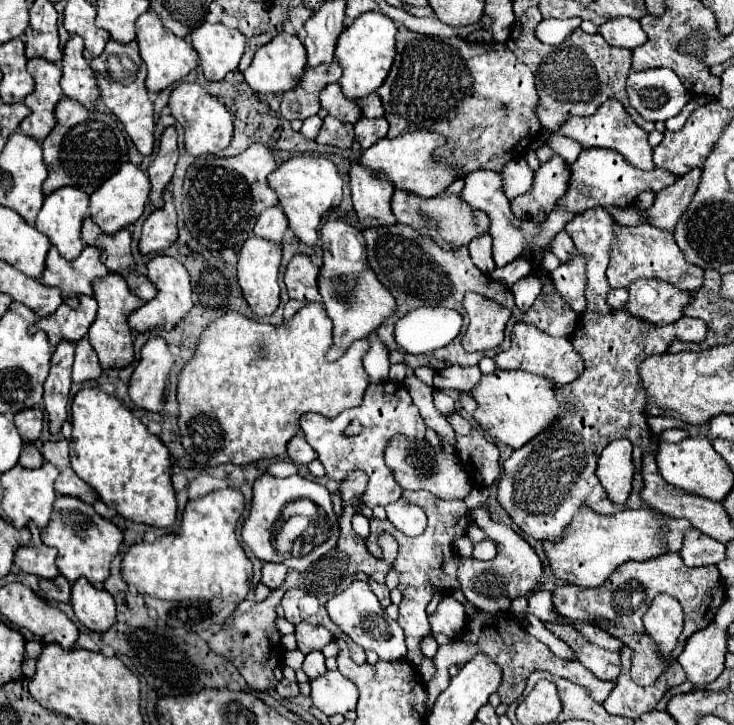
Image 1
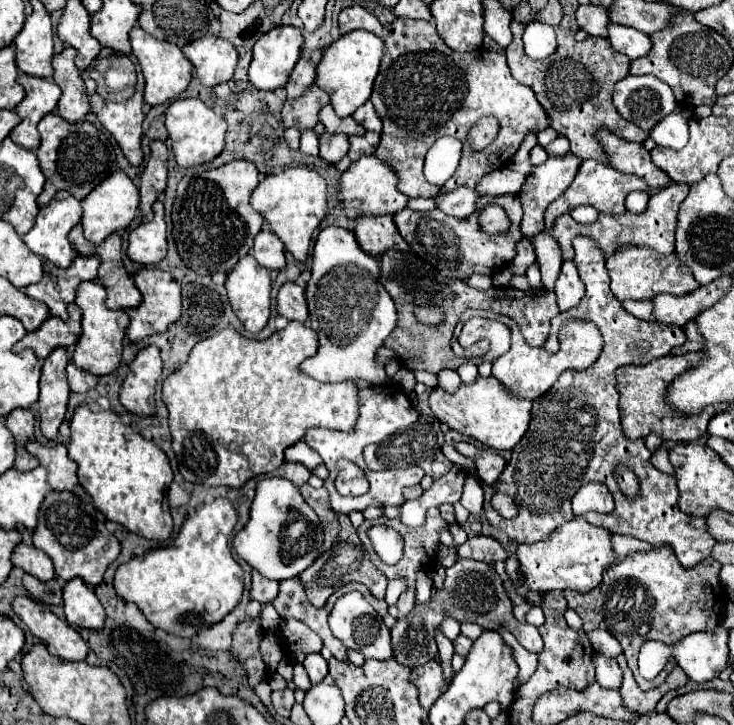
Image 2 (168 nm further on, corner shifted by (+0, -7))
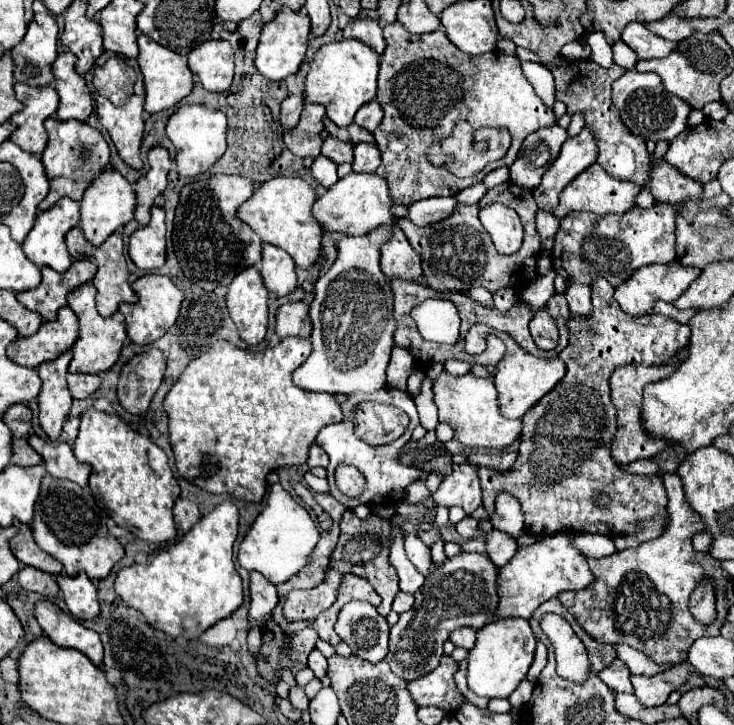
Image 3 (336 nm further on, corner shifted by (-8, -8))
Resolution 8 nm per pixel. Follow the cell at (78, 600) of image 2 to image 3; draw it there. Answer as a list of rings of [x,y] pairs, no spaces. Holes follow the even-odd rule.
[[[85,574],[77,576],[57,576],[57,584],[63,592],[65,604],[69,612],[79,620],[93,620],[99,614],[99,602],[97,602],[97,590],[91,584],[91,580]]]

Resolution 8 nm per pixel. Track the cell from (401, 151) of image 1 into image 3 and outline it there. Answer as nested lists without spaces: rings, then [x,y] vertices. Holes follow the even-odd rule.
[[[347,174],[345,178],[337,180],[321,198],[315,200],[311,208],[313,220],[319,222],[323,230],[341,232],[347,236],[365,236],[367,232],[375,230],[381,224],[389,224],[391,218],[391,200],[385,180],[377,174]]]

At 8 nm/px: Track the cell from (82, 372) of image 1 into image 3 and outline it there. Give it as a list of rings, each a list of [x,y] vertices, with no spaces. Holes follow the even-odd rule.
[[[67,374],[67,384],[69,384],[69,392],[73,398],[85,400],[99,388],[101,378],[89,376],[89,374]]]

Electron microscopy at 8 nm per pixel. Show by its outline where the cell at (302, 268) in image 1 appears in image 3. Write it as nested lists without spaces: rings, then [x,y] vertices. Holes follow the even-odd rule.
[[[289,302],[277,310],[277,324],[275,332],[279,338],[285,336],[299,336],[307,338],[311,334],[311,320],[309,320],[309,306],[303,302]]]

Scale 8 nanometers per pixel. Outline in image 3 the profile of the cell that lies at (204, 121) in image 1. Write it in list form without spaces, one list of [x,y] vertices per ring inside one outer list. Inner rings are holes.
[[[201,104],[181,106],[175,114],[171,114],[167,122],[167,136],[175,146],[175,162],[177,172],[183,178],[193,178],[197,174],[207,172],[225,152],[225,134],[227,134],[227,120],[225,114],[219,110],[207,110]]]

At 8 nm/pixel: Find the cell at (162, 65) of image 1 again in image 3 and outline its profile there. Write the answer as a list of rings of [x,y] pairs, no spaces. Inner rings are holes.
[[[139,34],[137,42],[139,42],[137,64],[139,64],[139,70],[143,74],[143,86],[145,86],[145,104],[143,104],[145,112],[155,114],[155,112],[161,112],[161,110],[175,106],[193,88],[193,74],[187,66],[187,60],[183,56],[179,56],[177,52],[149,40],[149,36],[145,36],[145,34]]]

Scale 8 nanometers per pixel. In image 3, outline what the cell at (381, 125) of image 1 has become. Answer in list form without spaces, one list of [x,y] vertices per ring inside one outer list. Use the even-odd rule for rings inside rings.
[[[355,144],[355,160],[353,160],[353,172],[375,172],[379,168],[381,154],[377,146],[373,144]]]

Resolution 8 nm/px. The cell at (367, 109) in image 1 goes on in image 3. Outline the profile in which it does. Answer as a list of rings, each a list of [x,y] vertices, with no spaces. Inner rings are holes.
[[[371,100],[371,102],[363,104],[363,106],[357,110],[357,114],[355,114],[355,124],[359,124],[361,128],[367,128],[369,132],[373,132],[373,130],[379,126],[381,118],[383,118],[383,110],[381,110],[379,102]]]

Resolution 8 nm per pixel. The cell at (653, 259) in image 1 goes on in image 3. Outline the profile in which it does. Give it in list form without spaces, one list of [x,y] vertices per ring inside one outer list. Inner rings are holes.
[[[673,260],[669,264],[651,264],[651,266],[639,268],[621,288],[617,288],[615,290],[615,300],[619,302],[621,310],[625,310],[627,314],[631,314],[631,316],[647,316],[647,314],[651,314],[653,304],[657,300],[675,302],[691,286],[691,282],[697,280],[699,274],[701,274],[699,268],[685,268],[677,260]]]

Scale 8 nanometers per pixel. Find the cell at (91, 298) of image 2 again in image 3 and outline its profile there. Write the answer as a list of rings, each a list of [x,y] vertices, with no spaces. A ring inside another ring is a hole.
[[[81,284],[81,288],[75,288],[73,292],[69,292],[67,298],[67,306],[75,312],[77,320],[79,320],[79,334],[77,340],[71,346],[71,364],[69,364],[69,372],[83,372],[83,374],[103,374],[107,372],[119,358],[119,352],[123,348],[123,340],[125,340],[125,322],[123,316],[119,312],[115,312],[109,318],[99,316],[99,312],[95,310],[95,288],[93,284]]]

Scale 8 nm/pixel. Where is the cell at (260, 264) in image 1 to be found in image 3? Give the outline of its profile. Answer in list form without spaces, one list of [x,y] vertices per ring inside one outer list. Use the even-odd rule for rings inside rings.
[[[247,268],[245,272],[239,272],[233,278],[233,284],[227,286],[225,304],[227,304],[229,316],[235,322],[239,336],[249,346],[255,346],[265,338],[265,332],[267,332],[267,298],[269,298],[269,292],[263,286],[263,280],[261,280],[261,274],[257,268]]]

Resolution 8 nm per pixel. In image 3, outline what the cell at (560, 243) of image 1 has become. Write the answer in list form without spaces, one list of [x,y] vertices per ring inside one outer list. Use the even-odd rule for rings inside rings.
[[[569,284],[565,296],[567,296],[567,302],[569,302],[571,314],[585,316],[585,318],[591,316],[593,306],[591,306],[591,288],[589,286],[585,286],[585,284]]]

